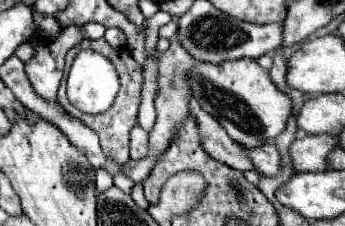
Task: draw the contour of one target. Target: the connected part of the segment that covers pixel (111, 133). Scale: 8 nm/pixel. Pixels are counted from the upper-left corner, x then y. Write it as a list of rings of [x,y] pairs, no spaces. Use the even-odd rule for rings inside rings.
[[[98,38],[98,40],[83,40],[80,44],[70,49],[66,55],[63,77],[58,90],[58,101],[70,115],[73,115],[86,126],[96,131],[98,136],[100,136],[100,146],[102,146],[106,158],[112,158],[114,162],[124,164],[124,162],[130,160],[128,142],[130,142],[130,130],[132,130],[132,126],[134,126],[136,120],[138,120],[140,88],[142,88],[142,68],[140,68],[140,64],[132,58],[132,54],[130,54],[128,48],[112,48],[104,38]],[[85,49],[92,49],[100,52],[100,54],[104,54],[104,56],[108,56],[108,60],[114,64],[114,68],[116,68],[116,72],[118,72],[118,76],[120,76],[120,90],[118,90],[118,94],[116,94],[116,98],[114,98],[112,108],[108,108],[104,114],[91,116],[80,112],[80,110],[70,103],[66,94],[66,82],[73,60],[78,52]]]

